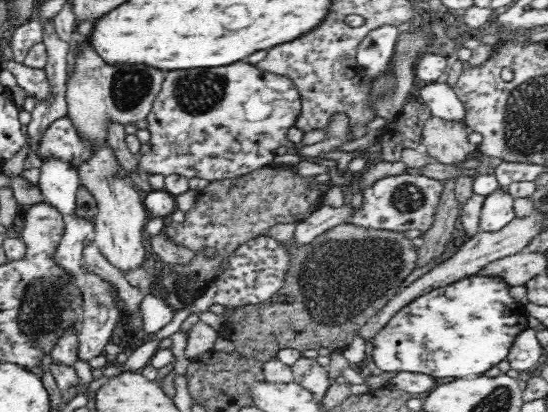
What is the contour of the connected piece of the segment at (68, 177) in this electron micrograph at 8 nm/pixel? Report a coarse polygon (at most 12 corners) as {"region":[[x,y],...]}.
{"region":[[55,155],[39,162],[43,201],[75,216],[80,177]]}

